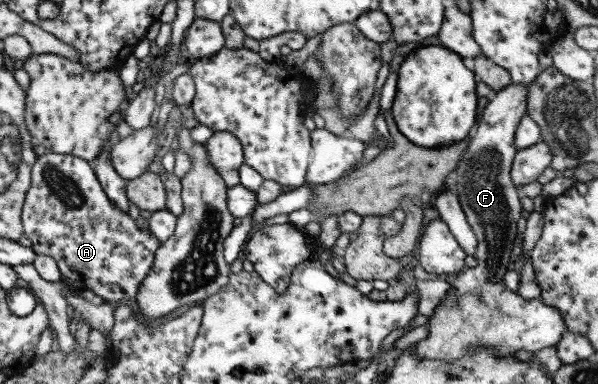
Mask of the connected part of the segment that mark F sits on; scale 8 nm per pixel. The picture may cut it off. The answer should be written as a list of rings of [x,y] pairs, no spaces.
[[[510,83],[494,92],[481,113],[479,123],[475,123],[475,134],[471,135],[467,142],[467,149],[463,151],[457,167],[453,169],[456,183],[453,187],[457,191],[455,196],[459,199],[467,223],[475,234],[476,248],[472,253],[475,257],[475,266],[465,267],[457,273],[453,283],[447,283],[449,285],[446,290],[447,294],[441,298],[433,315],[428,317],[429,320],[424,325],[427,337],[414,344],[413,354],[419,359],[439,359],[447,365],[461,357],[471,356],[478,350],[490,350],[501,359],[513,357],[517,351],[525,351],[528,355],[535,354],[545,347],[554,347],[564,330],[564,324],[557,311],[541,303],[540,296],[525,300],[503,284],[503,275],[509,263],[509,253],[517,233],[517,221],[523,211],[515,192],[516,186],[513,185],[509,172],[516,152],[513,135],[519,125],[519,119],[527,114],[525,99],[527,99],[527,84]]]

